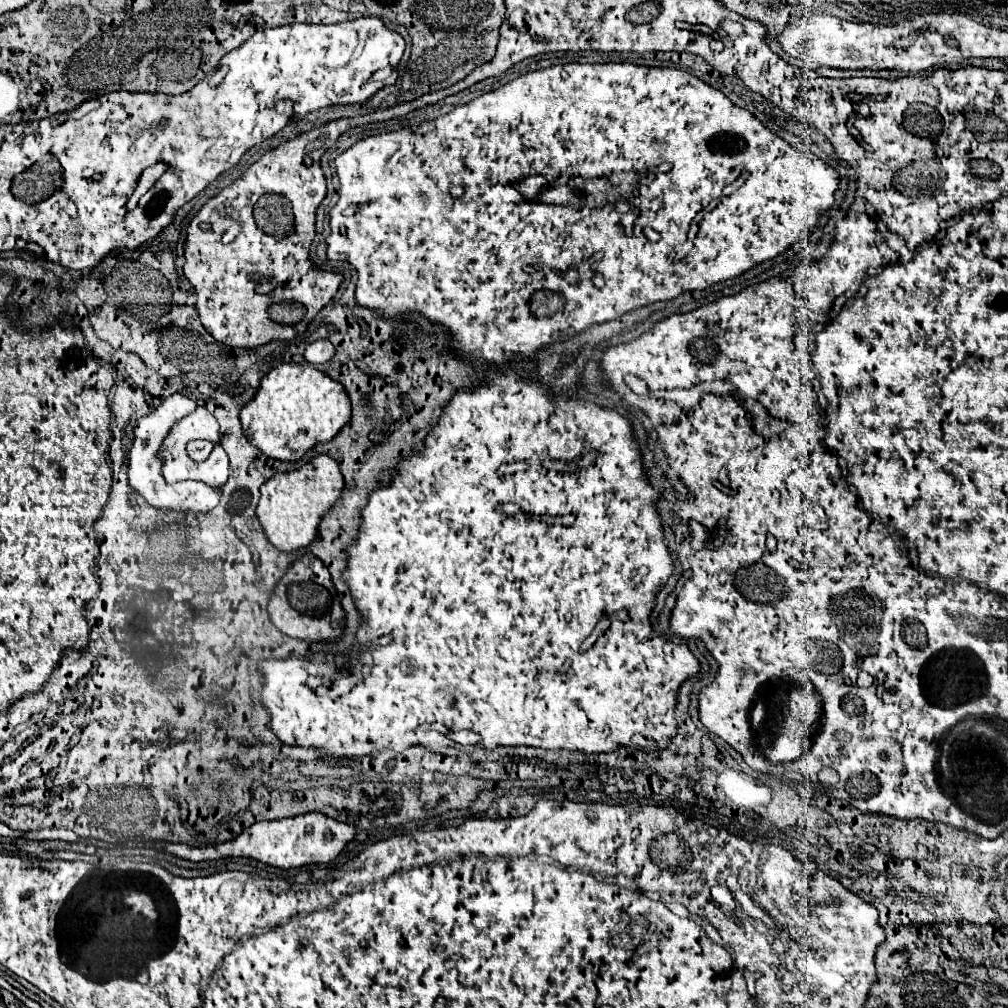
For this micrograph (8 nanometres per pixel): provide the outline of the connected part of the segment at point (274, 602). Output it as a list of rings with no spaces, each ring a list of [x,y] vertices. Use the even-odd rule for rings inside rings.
[[[303,554],[297,558],[285,572],[285,576],[277,582],[271,598],[269,598],[269,618],[271,622],[287,636],[293,638],[303,638],[309,642],[319,642],[319,640],[333,640],[343,632],[343,608],[339,602],[339,596],[333,588],[331,574],[315,558],[313,554]]]

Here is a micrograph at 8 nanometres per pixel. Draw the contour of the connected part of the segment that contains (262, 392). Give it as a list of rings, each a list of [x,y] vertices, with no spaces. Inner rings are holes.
[[[295,362],[271,368],[261,378],[255,398],[239,412],[243,434],[265,456],[275,460],[299,460],[309,450],[309,442],[331,440],[349,418],[351,404],[343,386],[321,370]]]

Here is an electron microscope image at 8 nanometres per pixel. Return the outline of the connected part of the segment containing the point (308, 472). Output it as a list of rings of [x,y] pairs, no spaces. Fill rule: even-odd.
[[[327,454],[315,456],[299,470],[273,474],[273,478],[261,486],[261,500],[255,512],[267,540],[283,552],[293,552],[313,542],[319,520],[335,504],[335,500],[339,500],[343,484],[339,464]]]

